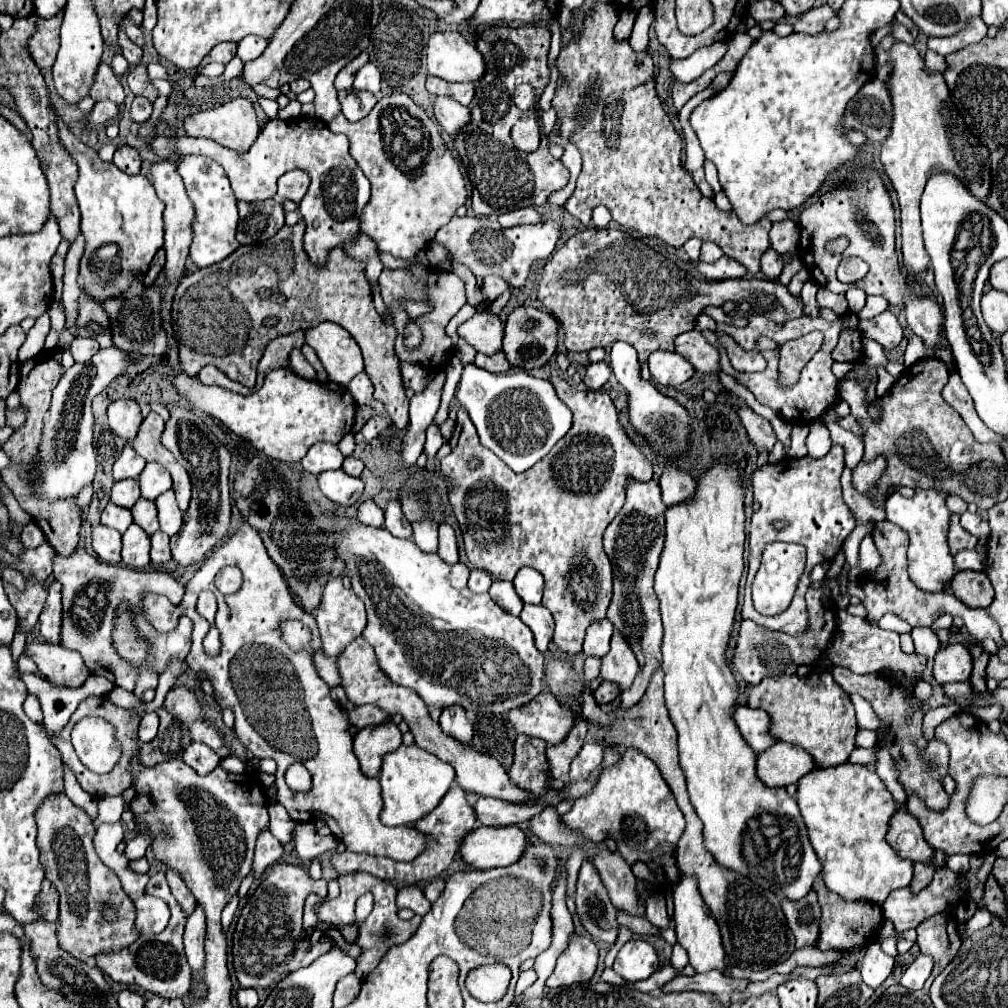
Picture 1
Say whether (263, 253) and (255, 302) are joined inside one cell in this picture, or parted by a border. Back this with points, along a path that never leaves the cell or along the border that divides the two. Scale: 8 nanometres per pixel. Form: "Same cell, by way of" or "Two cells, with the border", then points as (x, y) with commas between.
Same cell, by way of (245, 279)

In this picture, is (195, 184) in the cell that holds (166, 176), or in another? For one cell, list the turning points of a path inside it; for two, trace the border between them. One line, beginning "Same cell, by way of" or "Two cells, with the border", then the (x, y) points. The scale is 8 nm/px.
Two cells, with the border (176, 159), (177, 173), (183, 180), (187, 195), (194, 203), (196, 211), (193, 240), (188, 258)

